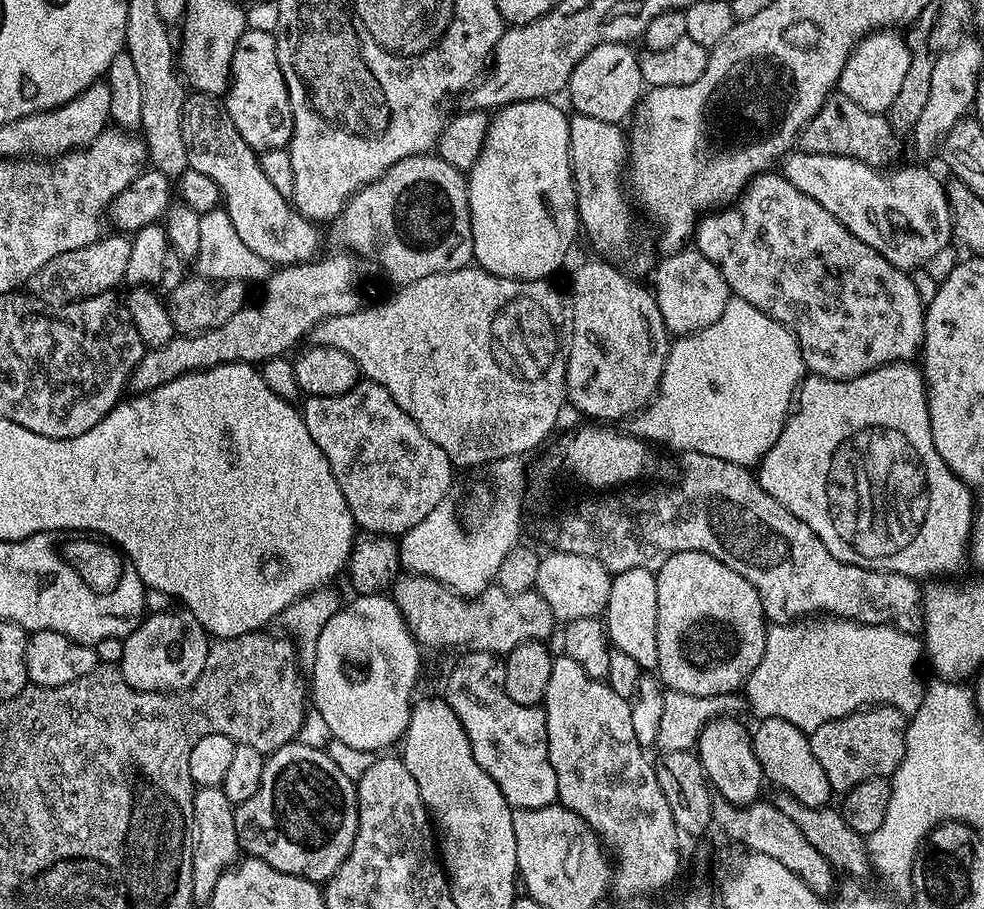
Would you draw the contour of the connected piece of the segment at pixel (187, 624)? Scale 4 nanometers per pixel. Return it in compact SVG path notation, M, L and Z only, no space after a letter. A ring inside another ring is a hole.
M169 610L145 615L144 621L129 636L123 637L120 673L134 690L143 692L180 692L189 688L202 674L208 657L210 637L187 610Z

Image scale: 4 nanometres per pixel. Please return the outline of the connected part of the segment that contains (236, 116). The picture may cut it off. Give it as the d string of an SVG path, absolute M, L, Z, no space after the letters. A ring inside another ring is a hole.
M247 27L242 38L238 38L232 59L232 82L223 97L222 107L234 122L238 134L242 134L252 148L288 147L292 140L292 112L288 108L273 33Z

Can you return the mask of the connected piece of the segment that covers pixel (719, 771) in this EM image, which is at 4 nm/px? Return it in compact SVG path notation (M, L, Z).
M735 715L718 716L702 730L698 755L708 783L715 793L728 803L739 806L753 804L761 799L760 791L766 788L764 771L752 749L751 731Z

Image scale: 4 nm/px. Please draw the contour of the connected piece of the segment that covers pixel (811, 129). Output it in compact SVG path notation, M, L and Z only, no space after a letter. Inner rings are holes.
M833 94L800 132L798 148L810 154L842 155L858 159L872 168L884 170L895 165L895 160L900 156L900 140L896 136L899 136L897 129L893 128L887 115L867 112L858 106L858 102L850 102L850 98Z

